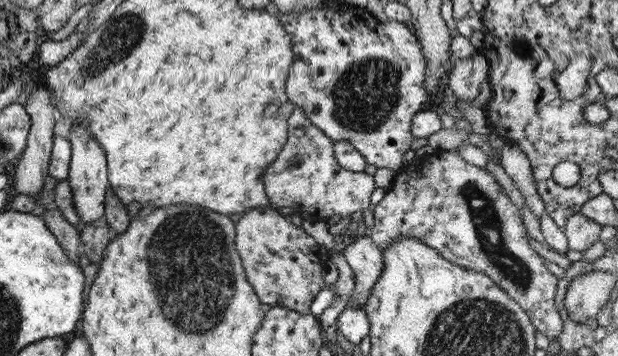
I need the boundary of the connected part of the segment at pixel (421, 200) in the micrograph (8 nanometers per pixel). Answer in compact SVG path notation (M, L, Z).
M436 150L431 155L425 155L420 158L413 159L406 167L399 168L396 171L394 178L390 183L389 189L385 190L382 199L372 206L373 210L373 226L371 227L370 238L377 244L377 247L382 251L386 248L394 239L399 239L401 236L409 236L416 240L422 241L430 248L436 249L443 259L453 262L455 265L460 265L462 268L474 269L476 272L484 273L497 287L501 287L513 301L519 304L521 309L525 310L531 325L536 329L544 333L550 340L553 337L557 337L557 334L561 331L561 318L558 311L555 309L555 295L557 278L549 272L547 266L543 263L543 258L535 252L529 243L527 242L527 233L523 226L520 211L511 203L508 197L501 191L499 183L495 180L495 177L487 171L484 167L475 167L475 165L469 165L461 159L460 155L453 150Z

